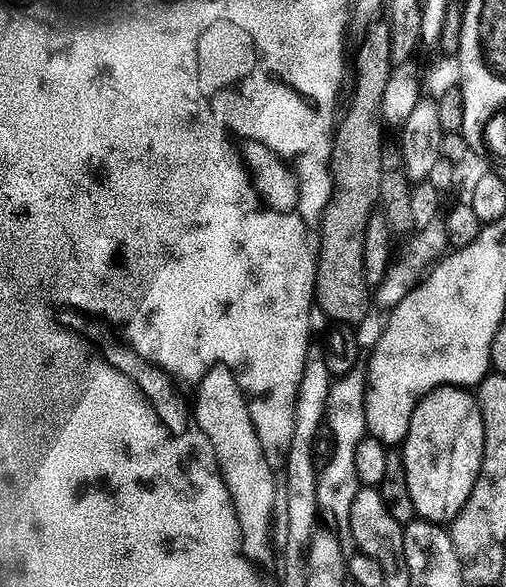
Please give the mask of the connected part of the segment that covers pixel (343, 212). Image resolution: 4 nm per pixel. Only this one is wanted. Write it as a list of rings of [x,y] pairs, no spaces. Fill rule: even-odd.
[[[370,19],[366,25],[366,30],[362,33],[362,42],[358,45],[358,50],[353,50],[352,53],[352,81],[354,77],[354,94],[350,97],[350,106],[337,118],[334,126],[334,141],[329,145],[330,147],[330,198],[322,212],[321,223],[318,226],[318,255],[317,255],[317,269],[316,279],[314,280],[314,298],[317,308],[322,309],[323,313],[330,317],[330,321],[337,324],[353,324],[358,325],[359,322],[365,317],[368,309],[368,292],[369,286],[363,275],[363,249],[364,249],[364,230],[367,227],[370,214],[375,212],[378,205],[378,196],[380,195],[380,179],[382,178],[382,171],[384,162],[382,162],[382,131],[384,131],[384,124],[379,117],[381,111],[381,100],[384,99],[384,87],[388,84],[390,70],[392,68],[390,60],[392,59],[392,31],[390,30],[389,20],[382,19],[382,21],[374,21],[378,19]]]

